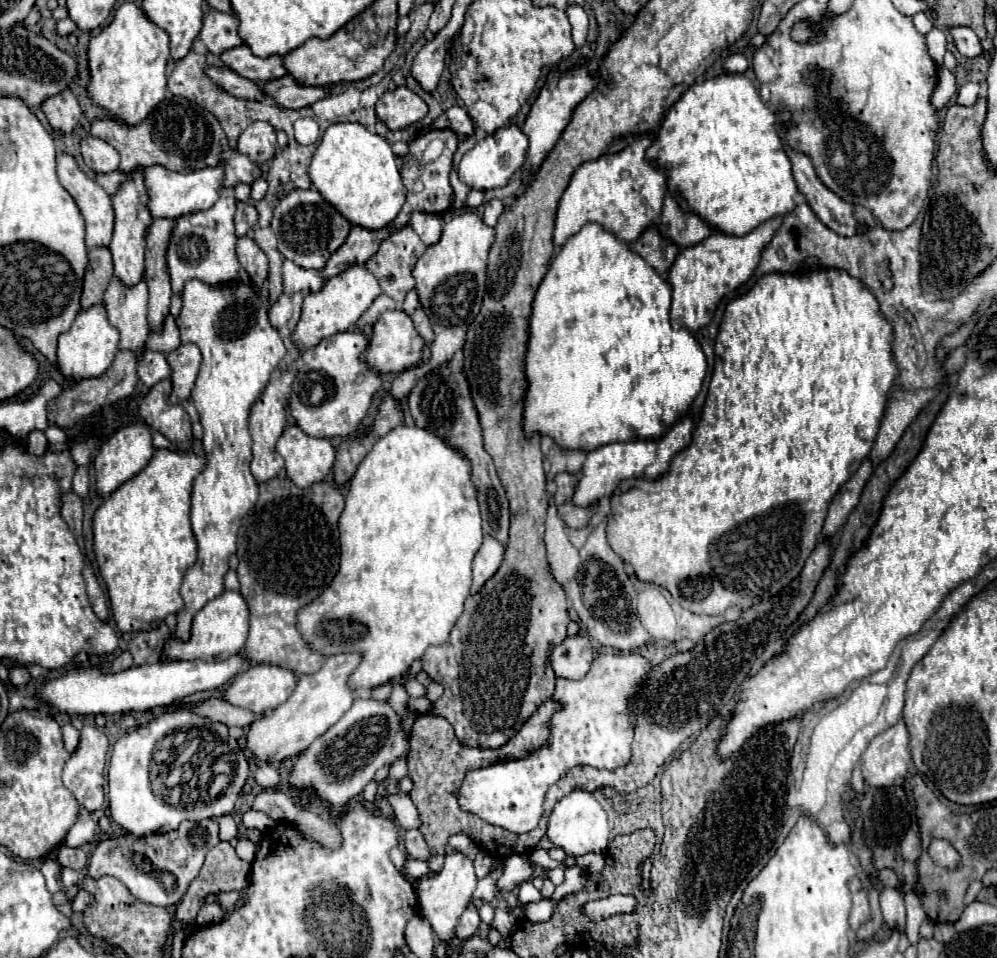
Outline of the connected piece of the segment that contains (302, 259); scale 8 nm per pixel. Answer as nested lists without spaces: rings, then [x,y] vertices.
[[[293,190],[281,204],[277,204],[271,228],[279,240],[277,250],[291,262],[295,262],[301,268],[313,268],[321,270],[329,256],[345,242],[351,224],[329,204],[323,200],[323,196],[315,190]]]

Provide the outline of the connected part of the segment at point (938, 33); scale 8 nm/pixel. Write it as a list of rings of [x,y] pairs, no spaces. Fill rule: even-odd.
[[[937,26],[931,28],[931,32],[927,34],[927,46],[929,46],[929,54],[933,56],[933,60],[937,64],[943,64],[943,54],[947,50],[947,38],[941,28]]]

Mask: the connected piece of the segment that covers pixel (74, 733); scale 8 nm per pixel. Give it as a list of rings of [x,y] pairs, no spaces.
[[[71,724],[63,726],[63,740],[65,740],[65,748],[69,754],[75,752],[75,748],[79,746],[79,730],[73,728]]]

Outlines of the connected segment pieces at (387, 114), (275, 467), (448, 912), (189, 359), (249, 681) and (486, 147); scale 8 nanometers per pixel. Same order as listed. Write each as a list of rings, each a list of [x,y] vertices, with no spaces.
[[[401,86],[393,92],[385,92],[377,102],[377,116],[389,130],[407,128],[427,114],[427,104],[409,88]]]
[[[287,370],[283,374],[273,372],[267,388],[263,390],[261,398],[253,404],[251,414],[249,414],[249,434],[253,438],[253,460],[251,460],[251,474],[253,478],[261,484],[267,482],[271,478],[275,478],[279,474],[279,470],[283,468],[283,458],[277,454],[275,444],[285,428],[285,420],[287,420],[287,400],[289,400],[289,392],[291,392],[291,384],[293,384],[293,376],[295,370]]]
[[[449,848],[447,856],[445,856],[445,866],[441,872],[431,874],[429,878],[423,876],[423,878],[415,880],[419,914],[429,920],[429,924],[431,924],[431,928],[439,940],[451,942],[455,938],[455,928],[459,924],[461,914],[467,910],[467,906],[473,900],[471,896],[473,896],[475,886],[477,886],[477,878],[475,878],[473,862],[469,858],[465,858],[463,854],[455,852],[453,848]]]
[[[181,344],[177,350],[167,354],[167,360],[171,366],[173,380],[173,392],[169,396],[169,402],[183,404],[191,396],[201,364],[201,352],[195,344]]]
[[[257,664],[239,672],[231,684],[225,686],[221,698],[231,706],[247,708],[255,714],[283,704],[297,684],[297,676],[281,666]]]
[[[509,124],[501,130],[497,130],[493,136],[479,140],[475,144],[475,148],[463,156],[463,160],[459,164],[459,178],[461,178],[461,182],[465,182],[473,190],[501,188],[521,168],[521,164],[525,160],[525,148],[527,148],[525,134],[521,132],[521,128]]]

